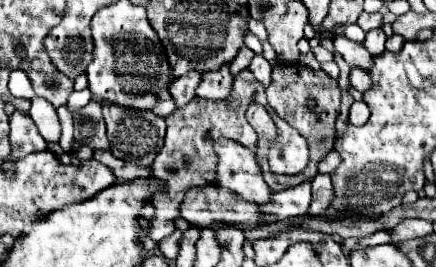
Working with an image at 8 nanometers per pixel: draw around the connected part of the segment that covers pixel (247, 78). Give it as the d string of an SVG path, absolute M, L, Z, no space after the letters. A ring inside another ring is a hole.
M243 70L235 76L235 84L233 84L229 100L216 102L195 98L183 110L175 110L173 114L169 114L165 118L167 129L163 150L157 154L155 162L151 166L152 175L160 182L158 192L151 200L155 207L154 216L149 220L149 236L152 240L157 242L157 240L169 236L175 230L171 221L180 216L180 205L185 190L193 186L213 184L213 176L215 176L213 140L225 136L225 138L237 140L239 144L243 144L251 150L255 148L257 134L249 126L249 122L245 120L245 110L251 102L259 102L265 108L269 108L267 98L265 98L265 88L253 78L253 74L249 70ZM229 126L233 126L233 128L229 128Z

